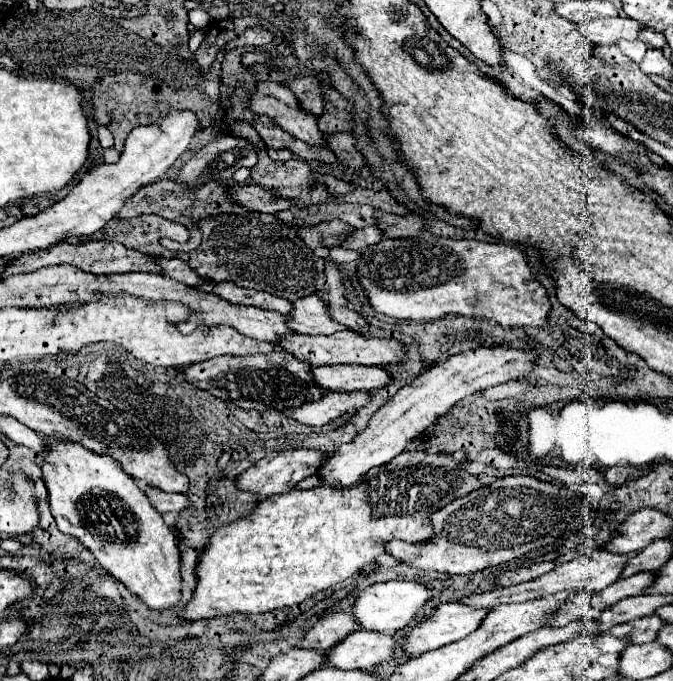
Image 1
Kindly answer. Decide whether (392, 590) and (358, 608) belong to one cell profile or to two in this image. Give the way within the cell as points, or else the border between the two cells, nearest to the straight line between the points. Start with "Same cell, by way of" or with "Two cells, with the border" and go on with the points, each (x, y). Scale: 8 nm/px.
Same cell, by way of (374, 602)

